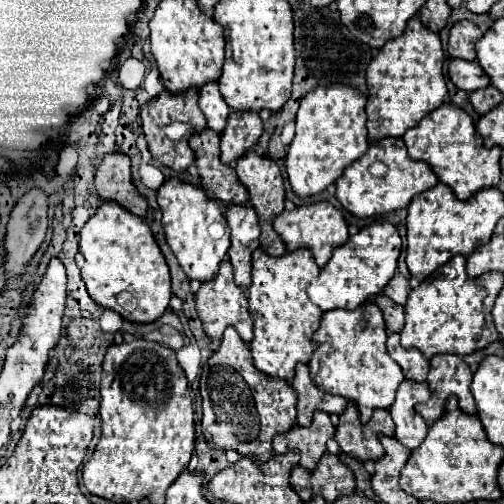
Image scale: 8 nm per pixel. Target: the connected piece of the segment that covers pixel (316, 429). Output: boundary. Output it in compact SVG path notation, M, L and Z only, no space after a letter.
M315 411L309 427L293 425L287 433L279 433L279 439L273 439L273 451L285 453L291 449L299 449L301 465L305 469L315 469L317 461L325 453L325 443L333 437L333 423L325 411Z

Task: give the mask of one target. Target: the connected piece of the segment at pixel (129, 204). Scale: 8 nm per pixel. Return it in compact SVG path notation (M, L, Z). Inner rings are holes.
M115 151L103 157L97 173L95 187L101 199L119 201L137 217L143 217L147 211L147 197L137 191L131 177L131 159L129 155Z

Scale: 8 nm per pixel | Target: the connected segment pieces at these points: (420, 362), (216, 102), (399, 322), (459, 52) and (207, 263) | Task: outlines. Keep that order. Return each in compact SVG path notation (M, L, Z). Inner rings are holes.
M389 333L387 337L389 355L401 365L403 375L413 381L425 381L429 373L429 359L423 357L417 349L405 349L399 343L399 333Z
M209 81L199 89L199 107L207 117L207 127L221 133L227 125L227 117L229 117L231 109L223 101L223 95L219 93L217 81Z
M377 295L375 297L375 303L379 305L379 309L383 311L383 317L385 317L385 323L387 323L387 329L389 331L401 331L403 329L403 305L397 305L395 301L391 301L387 295Z
M459 21L451 27L449 35L449 55L473 61L475 59L475 43L483 37L481 29L473 21Z
M169 179L159 187L157 195L161 213L163 213L163 229L167 243L175 257L179 259L179 265L187 273L189 279L207 281L215 277L219 263L223 261L231 241L231 231L225 221L225 215L221 211L221 205L217 199L207 197L207 191L199 185L191 185L179 179Z

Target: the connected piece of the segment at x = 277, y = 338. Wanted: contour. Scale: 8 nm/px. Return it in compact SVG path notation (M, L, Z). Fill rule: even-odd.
M261 249L253 251L253 279L247 289L249 315L253 321L253 341L249 347L253 365L259 371L291 381L295 365L311 359L311 349L315 345L309 339L319 327L321 309L307 297L305 287L319 271L309 249L297 249L281 257L271 257Z

